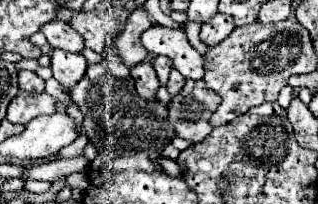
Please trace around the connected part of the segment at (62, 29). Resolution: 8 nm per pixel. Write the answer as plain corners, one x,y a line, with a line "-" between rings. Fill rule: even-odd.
52,20
40,28
52,48
60,48
66,52
82,52
84,48
84,38
78,36
70,24

